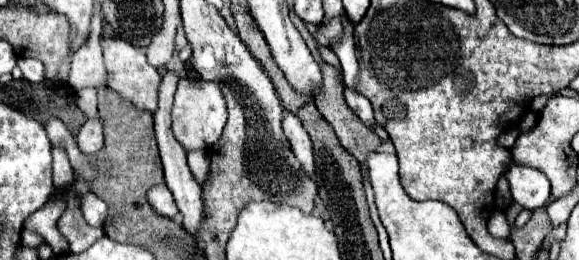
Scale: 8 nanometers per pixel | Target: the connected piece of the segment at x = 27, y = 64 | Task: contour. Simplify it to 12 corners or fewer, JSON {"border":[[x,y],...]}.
{"border":[[26,56],[18,58],[18,68],[30,82],[42,82],[42,64]]}

